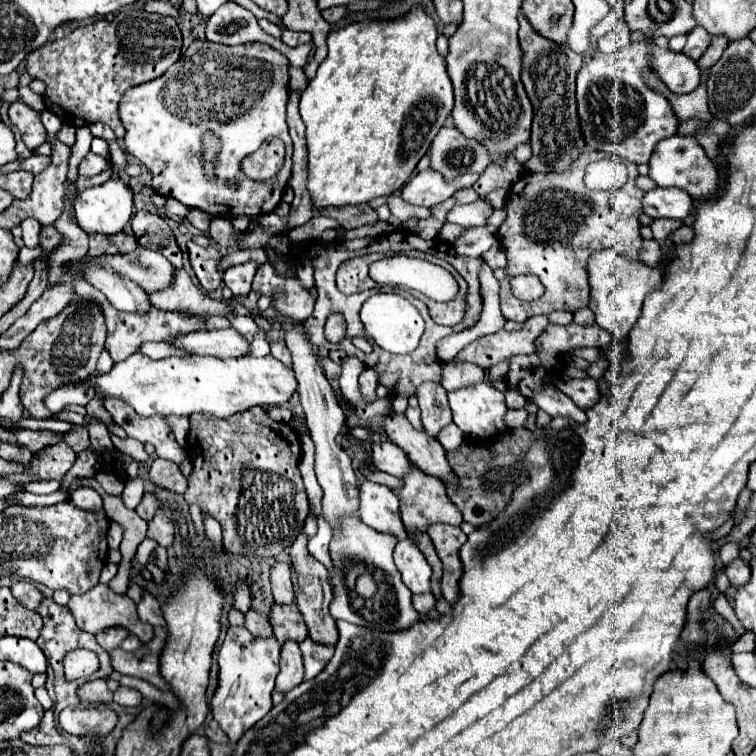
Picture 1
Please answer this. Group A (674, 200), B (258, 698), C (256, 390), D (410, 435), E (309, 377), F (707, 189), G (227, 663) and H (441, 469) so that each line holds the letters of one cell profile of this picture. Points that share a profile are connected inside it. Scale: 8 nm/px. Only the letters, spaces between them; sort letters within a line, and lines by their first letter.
A
B G
C
D H
E
F

